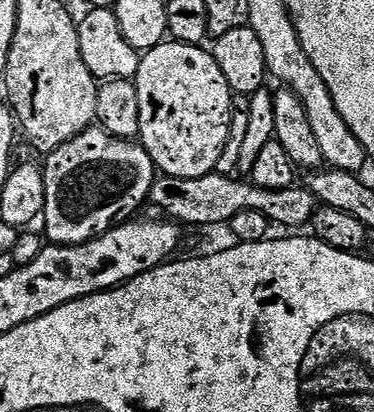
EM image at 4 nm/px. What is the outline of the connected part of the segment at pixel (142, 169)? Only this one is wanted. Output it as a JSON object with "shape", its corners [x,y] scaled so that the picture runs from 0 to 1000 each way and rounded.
{"shape":[[[265,306],[168,345],[118,381],[123,490],[115,573],[136,592],[219,592],[364,527],[425,413],[374,345],[321,340]]]}

